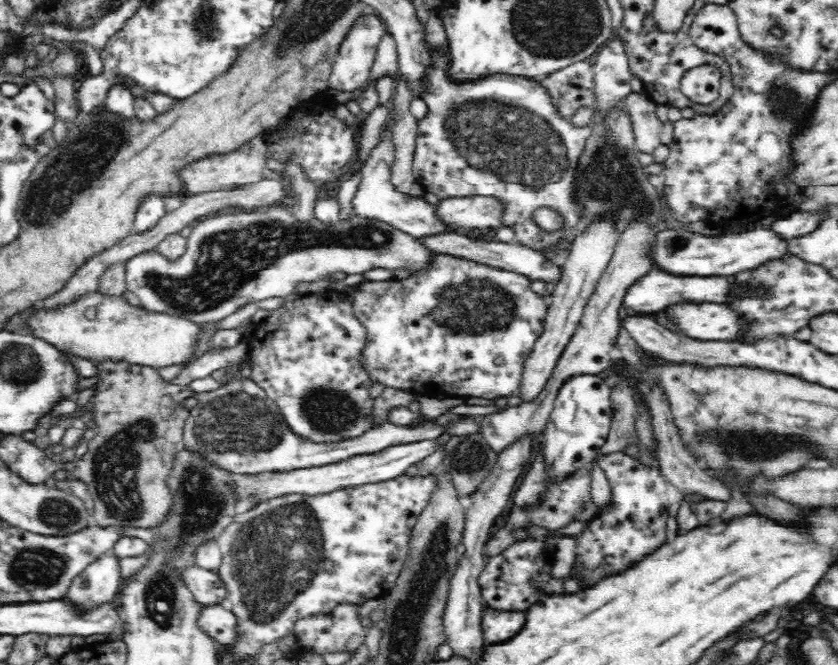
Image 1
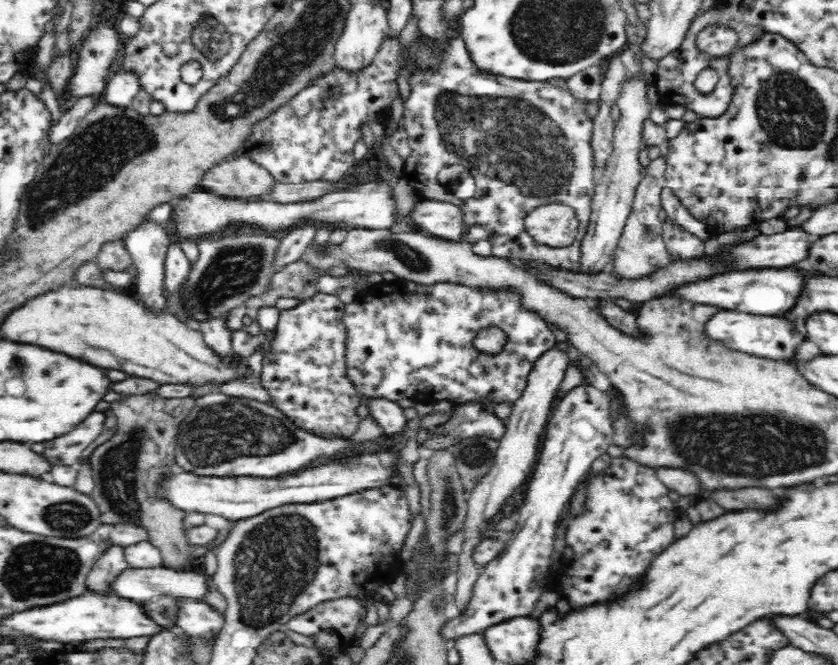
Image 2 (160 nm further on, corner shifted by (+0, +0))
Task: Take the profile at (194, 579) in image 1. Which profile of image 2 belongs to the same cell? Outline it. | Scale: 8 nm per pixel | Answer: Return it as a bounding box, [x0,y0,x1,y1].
[111,566,211,604]

